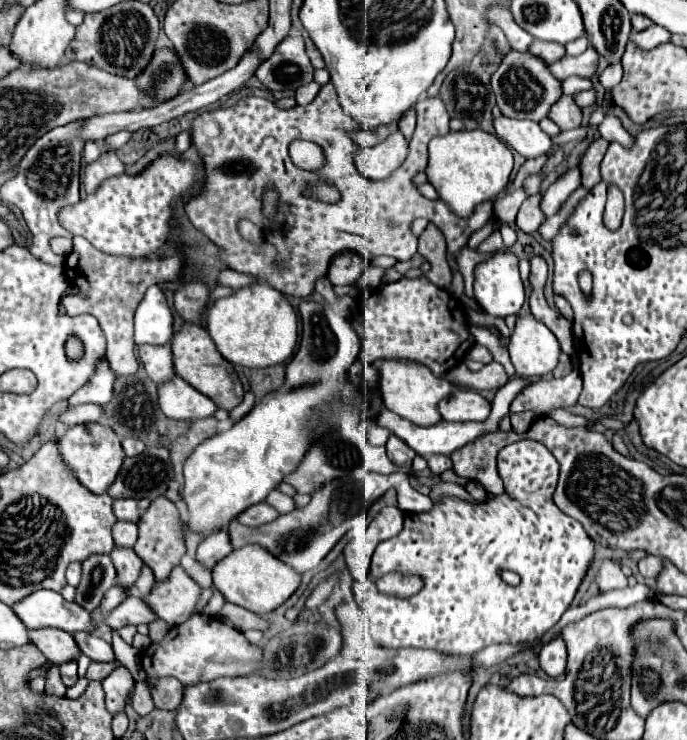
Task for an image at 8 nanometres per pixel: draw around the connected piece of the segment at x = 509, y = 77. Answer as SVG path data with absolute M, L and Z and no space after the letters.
M507 52L501 60L501 66L493 72L491 90L497 98L497 106L503 116L509 118L529 118L529 120L543 120L549 114L549 108L561 98L561 82L553 78L547 64L541 58L529 52Z

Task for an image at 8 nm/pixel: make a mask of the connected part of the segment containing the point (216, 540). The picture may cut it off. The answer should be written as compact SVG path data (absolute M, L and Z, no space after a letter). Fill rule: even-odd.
M217 530L209 534L197 548L197 562L205 566L207 570L213 570L213 566L223 560L231 552L231 542L227 530Z

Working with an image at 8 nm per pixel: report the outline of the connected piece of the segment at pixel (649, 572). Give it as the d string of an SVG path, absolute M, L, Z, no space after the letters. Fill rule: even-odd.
M645 556L643 560L637 562L637 566L645 578L657 578L663 570L663 560L661 556Z

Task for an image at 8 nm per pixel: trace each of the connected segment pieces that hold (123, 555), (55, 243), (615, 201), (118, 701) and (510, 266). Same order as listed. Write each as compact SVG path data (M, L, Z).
M115 546L109 556L117 568L117 582L131 590L135 586L135 580L139 578L141 566L143 566L141 558L137 558L133 548L121 548L121 546Z
M53 238L53 240L51 240L51 248L53 248L55 254L67 256L69 250L73 248L73 244L71 244L71 240L67 240L67 238Z
M614 184L607 190L607 202L603 215L603 222L609 230L617 230L623 220L623 194Z
M119 664L117 670L113 670L101 684L105 690L105 702L107 702L109 712L117 714L117 710L125 710L127 696L131 694L131 690L135 686L129 670Z
M501 250L475 268L475 300L485 314L493 318L507 318L511 314L519 314L525 302L525 290L517 264L517 256L513 256L509 250Z

